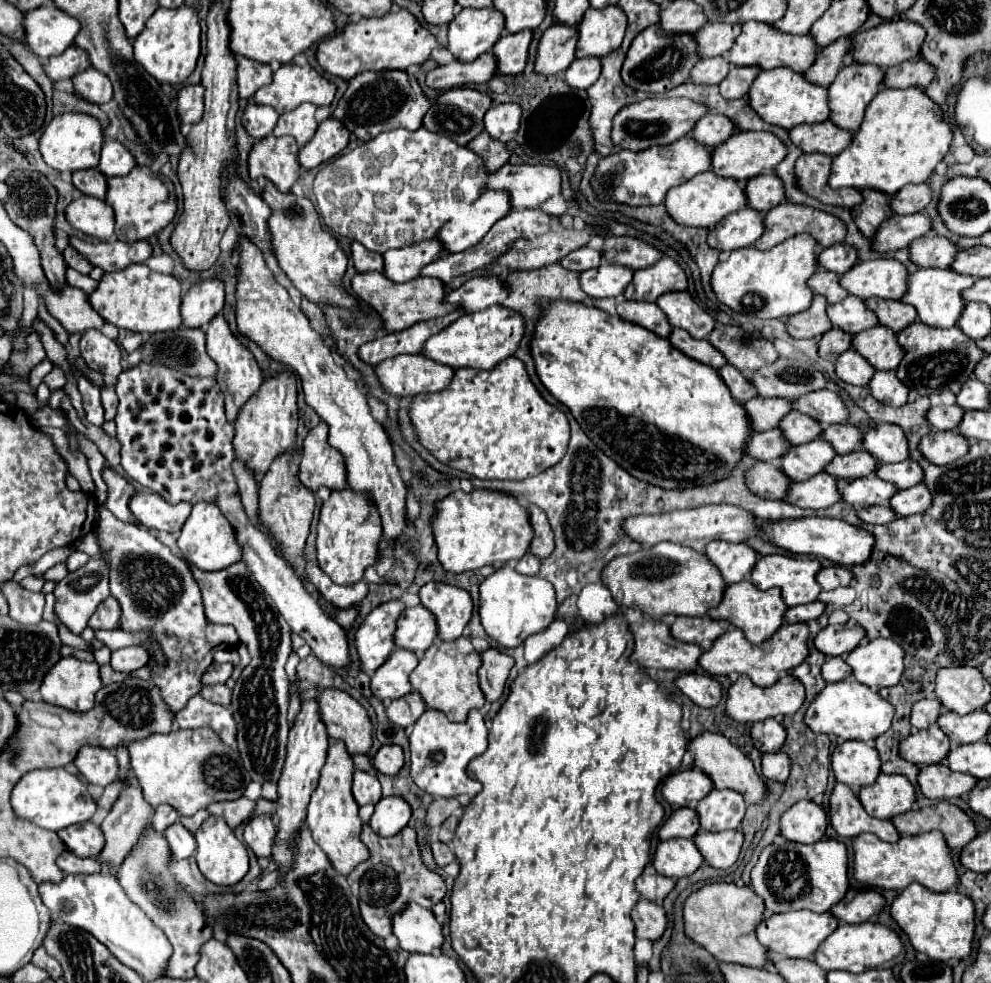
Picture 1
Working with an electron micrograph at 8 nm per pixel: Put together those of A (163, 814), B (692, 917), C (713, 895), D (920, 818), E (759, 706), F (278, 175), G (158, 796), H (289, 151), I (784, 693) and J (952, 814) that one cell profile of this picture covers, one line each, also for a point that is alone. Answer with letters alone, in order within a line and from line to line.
A
B C
D J
E I
F H
G

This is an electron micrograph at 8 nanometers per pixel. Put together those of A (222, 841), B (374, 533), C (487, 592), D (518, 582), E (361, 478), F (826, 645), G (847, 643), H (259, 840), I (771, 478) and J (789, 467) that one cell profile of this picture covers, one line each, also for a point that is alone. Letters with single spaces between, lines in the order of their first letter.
A
B
C D
E
F G
H
I
J

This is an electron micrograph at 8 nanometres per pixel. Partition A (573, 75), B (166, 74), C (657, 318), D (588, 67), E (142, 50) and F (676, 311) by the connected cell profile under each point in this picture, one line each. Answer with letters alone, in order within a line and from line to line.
A D
B E
C
F

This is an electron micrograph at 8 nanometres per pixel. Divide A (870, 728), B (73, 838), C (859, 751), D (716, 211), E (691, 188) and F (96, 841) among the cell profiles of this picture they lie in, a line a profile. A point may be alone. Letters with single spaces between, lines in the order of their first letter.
A
B F
C
D E

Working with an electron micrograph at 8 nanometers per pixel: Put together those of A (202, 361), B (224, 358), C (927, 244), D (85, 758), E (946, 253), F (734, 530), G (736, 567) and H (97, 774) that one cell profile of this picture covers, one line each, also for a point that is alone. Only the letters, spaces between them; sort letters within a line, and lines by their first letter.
A
B
C E
D H
F
G

